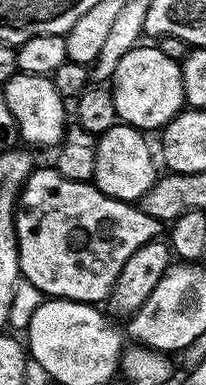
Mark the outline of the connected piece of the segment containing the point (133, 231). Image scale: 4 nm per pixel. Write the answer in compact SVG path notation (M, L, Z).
M52 166L37 167L24 183L24 189L20 191L20 198L16 202L16 245L18 246L20 275L23 279L29 280L45 297L57 300L76 300L80 304L99 305L100 300L107 301L111 297L114 282L118 278L118 274L122 274L122 266L126 266L126 262L130 262L130 254L134 254L134 250L146 246L151 240L157 239L161 235L160 228L162 228L161 221L150 218L150 214L146 214L135 203L102 194L102 190L98 190L95 183L86 180L71 180Z

